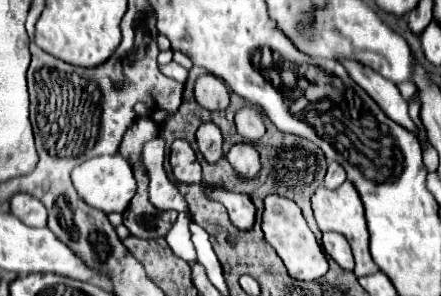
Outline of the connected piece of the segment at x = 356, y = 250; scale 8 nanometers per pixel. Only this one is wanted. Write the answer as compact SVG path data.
M350 181L342 183L342 187L336 187L336 189L318 187L318 191L312 195L312 209L314 209L314 217L318 221L320 231L338 231L338 233L346 235L346 239L352 247L352 253L354 253L354 261L356 261L356 267L354 267L356 277L364 277L364 275L378 271L378 265L372 261L372 255L368 251L370 233L368 233L366 219L364 219L364 205L360 201L356 187Z

